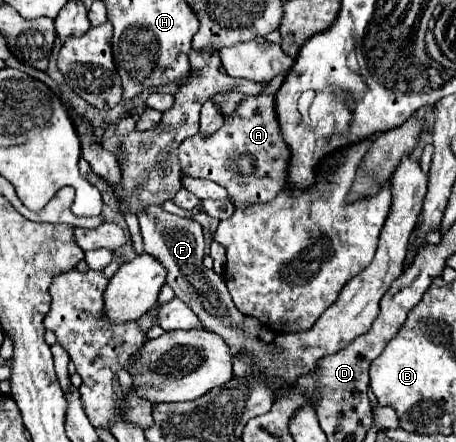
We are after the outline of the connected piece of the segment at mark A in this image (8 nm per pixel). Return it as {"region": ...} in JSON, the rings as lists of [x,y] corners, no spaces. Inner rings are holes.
{"region":[[[259,93],[245,95],[235,111],[225,117],[221,129],[211,135],[197,133],[187,137],[177,147],[177,159],[181,167],[181,175],[201,177],[223,185],[229,191],[229,197],[237,209],[243,209],[253,203],[265,203],[275,199],[283,187],[287,185],[287,169],[289,169],[289,145],[285,143],[277,111],[275,111],[275,95]]]}

